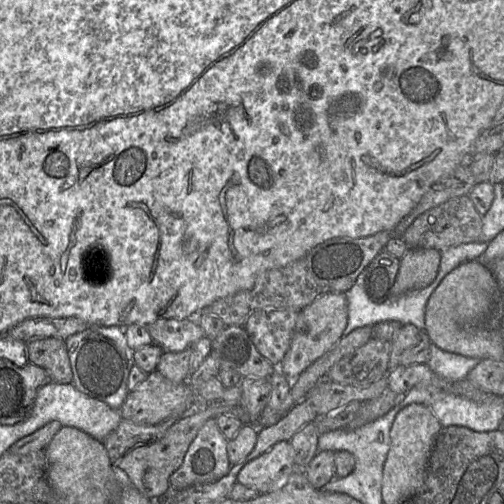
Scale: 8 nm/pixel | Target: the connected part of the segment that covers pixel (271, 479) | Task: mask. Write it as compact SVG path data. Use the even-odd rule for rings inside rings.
M280 441L248 462L237 482L265 494L281 488L296 469L290 441Z

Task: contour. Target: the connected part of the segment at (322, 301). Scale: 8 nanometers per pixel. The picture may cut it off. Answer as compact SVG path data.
M345 292L326 293L317 297L310 305L299 312L296 332L291 340L290 348L278 368L289 379L296 379L345 335L347 321L348 307Z

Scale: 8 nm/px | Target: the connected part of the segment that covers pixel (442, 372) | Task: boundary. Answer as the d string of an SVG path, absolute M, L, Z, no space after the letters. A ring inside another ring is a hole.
M430 344L430 357L427 366L439 377L456 382L467 377L469 372L480 362L479 359L450 353Z

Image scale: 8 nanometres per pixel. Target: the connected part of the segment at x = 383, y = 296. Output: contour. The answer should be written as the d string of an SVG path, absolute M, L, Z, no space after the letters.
M385 249L365 269L365 289L368 296L377 303L383 303L391 297L400 267L400 259Z

